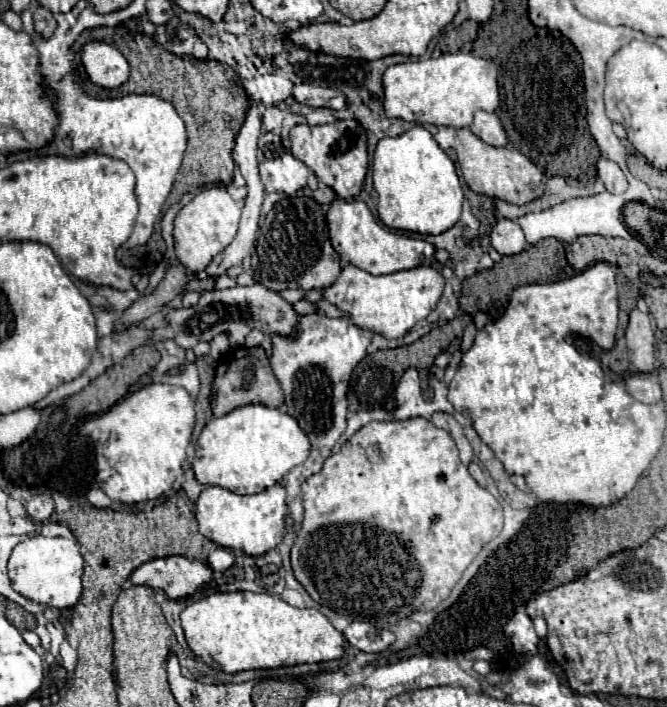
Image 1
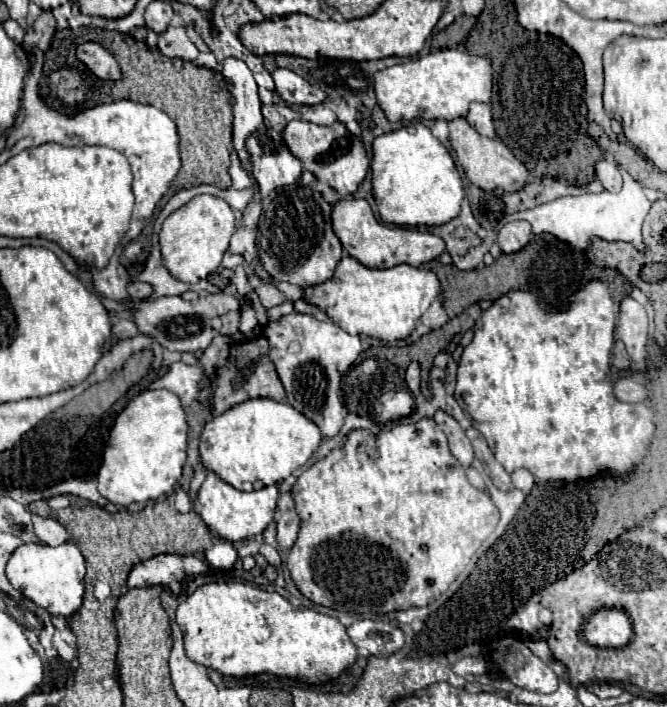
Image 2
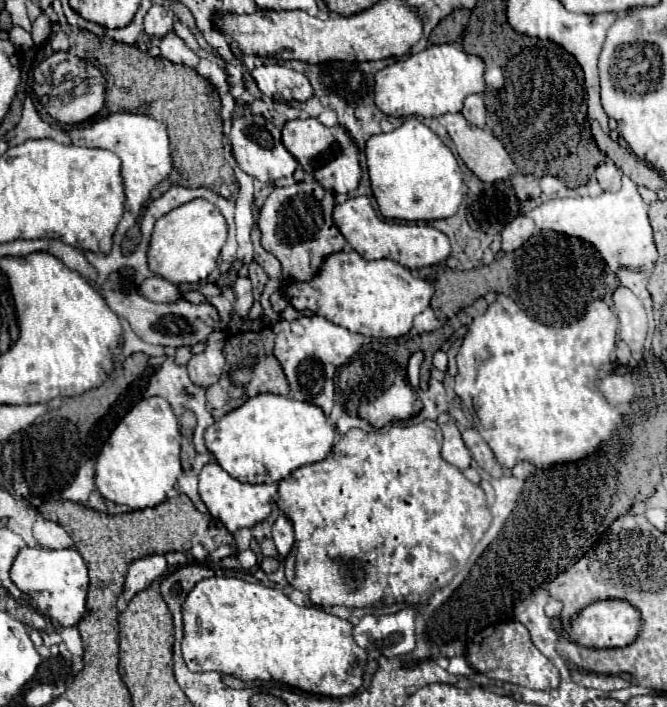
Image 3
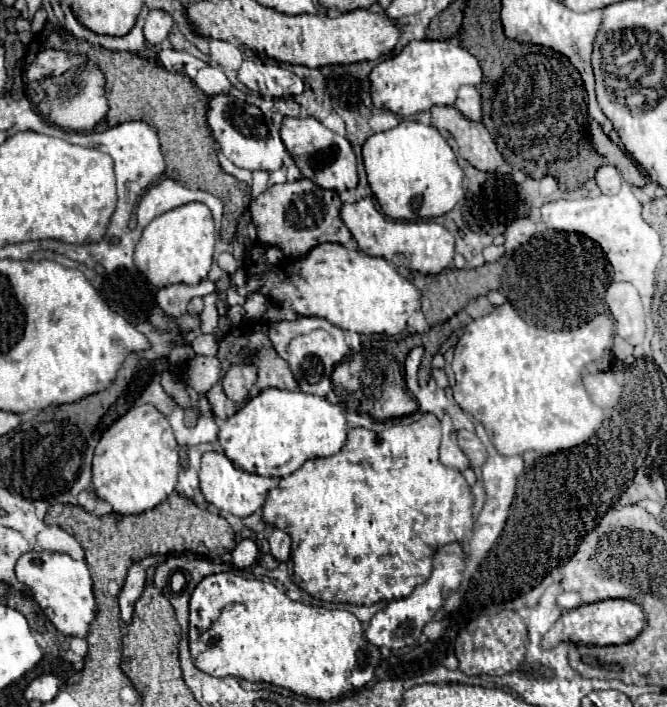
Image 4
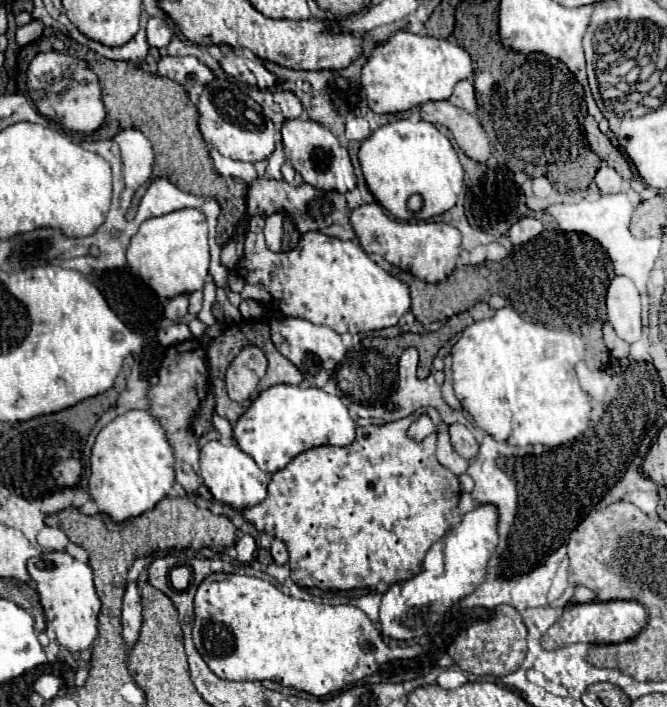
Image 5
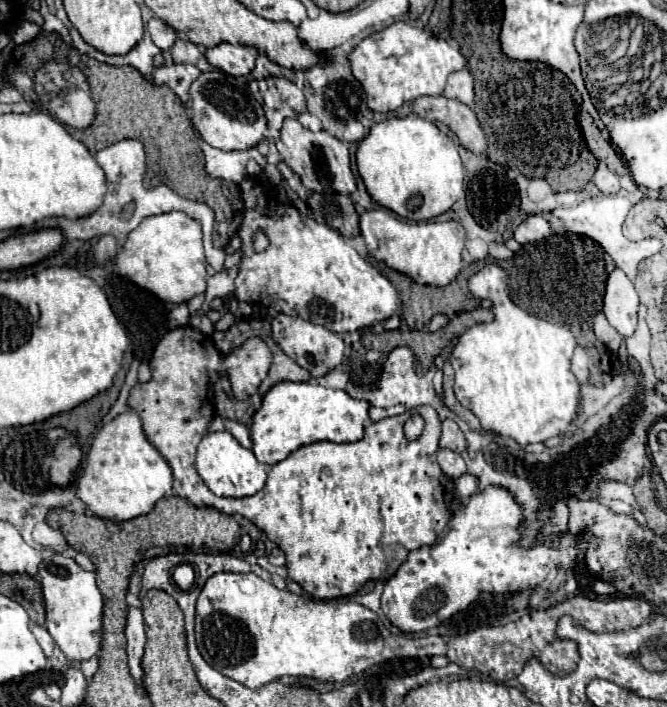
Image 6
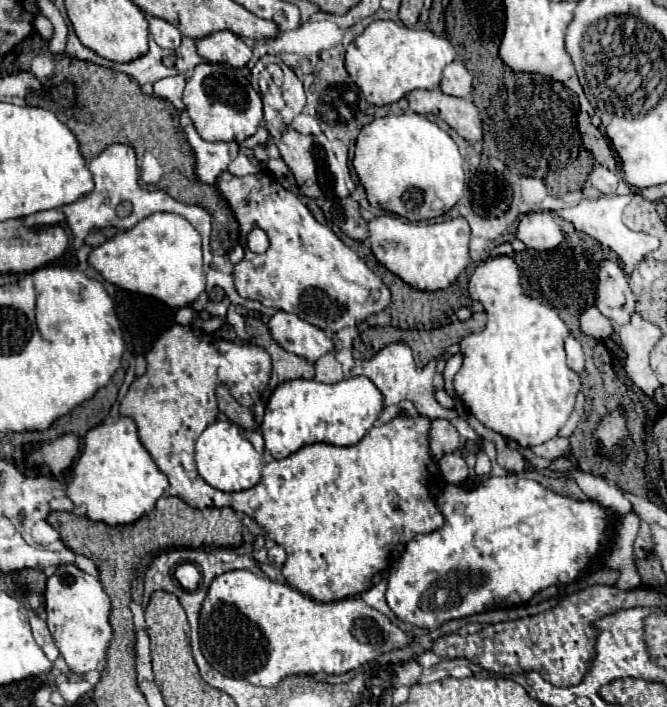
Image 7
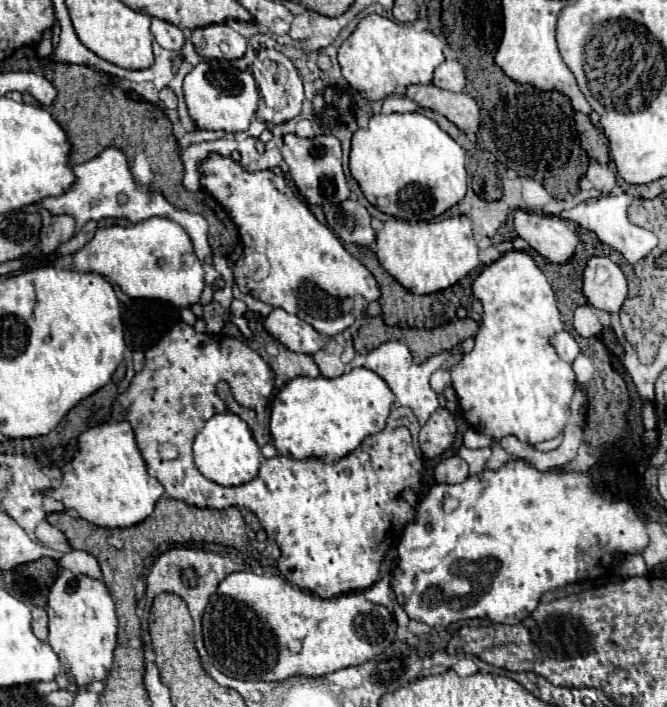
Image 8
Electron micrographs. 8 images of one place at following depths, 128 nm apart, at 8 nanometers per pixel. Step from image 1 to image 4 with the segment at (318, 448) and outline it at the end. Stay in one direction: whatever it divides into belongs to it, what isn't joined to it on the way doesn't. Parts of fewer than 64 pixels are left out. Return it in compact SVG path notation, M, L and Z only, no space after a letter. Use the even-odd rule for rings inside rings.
M296 318L292 322L278 322L270 326L270 340L274 350L290 364L300 390L306 394L326 396L332 390L332 370L348 352L344 332L322 318ZM274 528L268 542L270 542L270 552L278 562L290 560L290 536L284 530Z

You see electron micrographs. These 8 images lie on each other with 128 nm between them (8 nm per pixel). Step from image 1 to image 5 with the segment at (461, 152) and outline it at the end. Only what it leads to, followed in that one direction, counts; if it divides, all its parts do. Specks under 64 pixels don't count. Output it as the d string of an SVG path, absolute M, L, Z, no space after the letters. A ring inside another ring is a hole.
M442 100L442 102L424 102L420 106L420 116L426 122L446 126L468 158L476 162L488 162L492 148L484 128L480 126L474 114L458 106L452 106L448 100Z

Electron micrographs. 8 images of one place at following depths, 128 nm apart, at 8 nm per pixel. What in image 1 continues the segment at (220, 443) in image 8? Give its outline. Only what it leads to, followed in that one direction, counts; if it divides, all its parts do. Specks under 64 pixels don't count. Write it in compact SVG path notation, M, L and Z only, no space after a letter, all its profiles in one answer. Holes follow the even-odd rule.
M274 484L260 494L240 496L220 486L206 486L196 502L200 532L216 542L218 546L230 550L242 550L252 556L260 556L276 548L284 538L284 520L286 520L286 492L284 486Z

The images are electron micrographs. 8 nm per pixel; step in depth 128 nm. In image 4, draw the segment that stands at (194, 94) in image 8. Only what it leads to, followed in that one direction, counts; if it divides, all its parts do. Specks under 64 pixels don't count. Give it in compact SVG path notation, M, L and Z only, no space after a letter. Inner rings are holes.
M216 94L208 102L208 126L212 138L220 144L222 154L230 162L246 170L278 170L284 162L286 146L280 140L280 134L272 120L268 120L258 106L252 106L232 94Z

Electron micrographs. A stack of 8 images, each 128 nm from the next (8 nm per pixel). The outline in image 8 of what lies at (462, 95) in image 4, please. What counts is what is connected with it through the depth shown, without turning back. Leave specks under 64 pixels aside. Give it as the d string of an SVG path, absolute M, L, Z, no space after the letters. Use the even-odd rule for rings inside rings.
M446 58L436 70L434 70L434 86L438 88L446 88L450 92L462 92L464 84L466 84L466 76L462 66L458 64L456 58Z

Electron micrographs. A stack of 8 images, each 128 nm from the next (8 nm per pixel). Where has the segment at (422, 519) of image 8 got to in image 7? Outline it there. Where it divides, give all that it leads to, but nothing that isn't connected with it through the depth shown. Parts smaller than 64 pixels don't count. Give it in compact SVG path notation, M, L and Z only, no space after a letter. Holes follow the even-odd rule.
M508 474L508 476L488 476L482 482L474 484L474 486L462 486L462 484L444 484L442 494L438 494L438 510L444 516L444 526L430 532L430 534L418 534L414 536L408 544L406 550L402 552L400 560L396 562L396 566L390 572L388 578L388 590L386 590L386 600L388 606L392 608L392 612L404 620L410 622L418 628L440 628L444 622L454 620L454 618L464 618L476 612L484 612L492 606L496 606L496 602L500 602L500 606L520 606L524 602L528 602L534 594L538 594L540 590L554 586L554 584L570 584L578 578L578 574L594 560L594 556L600 552L600 546L604 544L606 538L606 530L608 530L608 510L604 506L600 506L594 500L574 500L570 496L564 496L560 492L554 492L546 486L542 486L536 480L530 478L522 478L518 474Z

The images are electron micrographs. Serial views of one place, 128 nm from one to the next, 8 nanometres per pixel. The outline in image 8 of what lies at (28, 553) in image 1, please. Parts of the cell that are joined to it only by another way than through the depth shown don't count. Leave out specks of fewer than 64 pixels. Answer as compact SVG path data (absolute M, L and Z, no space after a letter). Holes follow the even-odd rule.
M62 570L48 594L48 616L50 616L50 636L48 644L58 654L66 676L76 686L88 686L94 680L104 682L112 666L112 656L116 648L116 610L108 588L102 580L92 580L88 576L76 576L70 570Z

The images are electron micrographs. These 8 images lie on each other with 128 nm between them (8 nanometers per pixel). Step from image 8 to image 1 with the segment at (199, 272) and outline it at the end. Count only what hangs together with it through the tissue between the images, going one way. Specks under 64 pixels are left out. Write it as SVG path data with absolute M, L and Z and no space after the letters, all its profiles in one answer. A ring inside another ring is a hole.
M208 188L196 194L174 218L174 252L176 260L186 268L188 274L202 272L216 254L220 254L232 240L238 230L240 206L230 198L226 190Z

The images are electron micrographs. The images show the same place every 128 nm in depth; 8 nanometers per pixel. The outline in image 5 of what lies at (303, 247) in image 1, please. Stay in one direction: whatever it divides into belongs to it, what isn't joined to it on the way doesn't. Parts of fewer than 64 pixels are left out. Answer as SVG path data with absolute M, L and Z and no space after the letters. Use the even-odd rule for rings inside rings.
M256 178L254 182L248 184L246 204L248 204L250 216L252 214L268 216L274 212L286 212L294 220L300 234L304 234L308 230L320 230L320 232L340 238L340 240L354 240L356 238L354 228L350 224L350 210L348 210L346 198L340 192L324 192L324 190L318 190L310 184L302 184L302 186L294 188L284 180L276 182L270 178Z

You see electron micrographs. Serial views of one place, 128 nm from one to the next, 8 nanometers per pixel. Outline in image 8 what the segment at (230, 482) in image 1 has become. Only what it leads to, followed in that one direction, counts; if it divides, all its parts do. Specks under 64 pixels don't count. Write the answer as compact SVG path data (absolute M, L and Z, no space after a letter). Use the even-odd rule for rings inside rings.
M352 368L338 378L294 378L272 402L270 432L280 456L308 460L320 458L328 464L354 452L364 438L378 434L394 406L394 392L368 368Z

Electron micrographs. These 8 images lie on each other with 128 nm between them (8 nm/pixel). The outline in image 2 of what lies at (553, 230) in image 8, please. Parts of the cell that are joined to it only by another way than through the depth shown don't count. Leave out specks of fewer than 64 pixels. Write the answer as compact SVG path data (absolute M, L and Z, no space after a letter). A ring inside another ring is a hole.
M524 220L508 222L498 232L498 246L502 248L504 254L512 254L512 252L522 250L532 240L532 236L534 236L532 226L528 222L524 222Z

